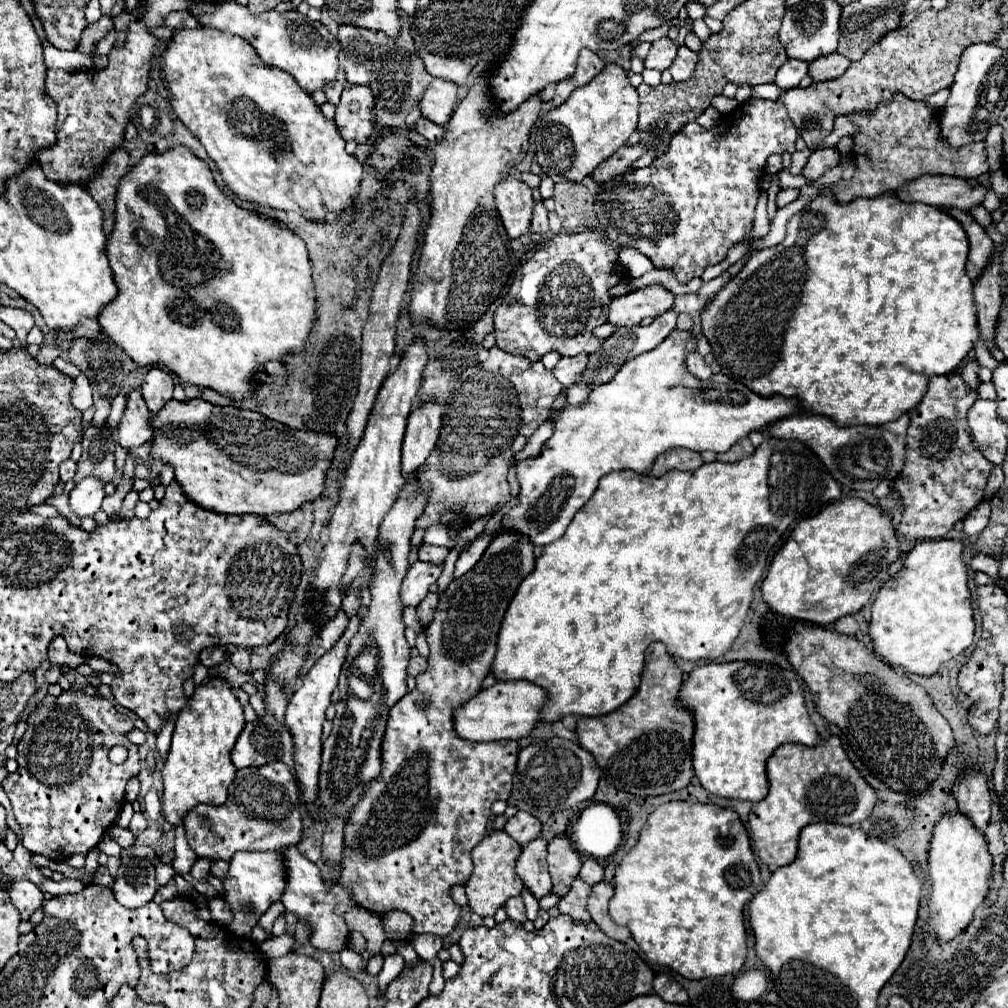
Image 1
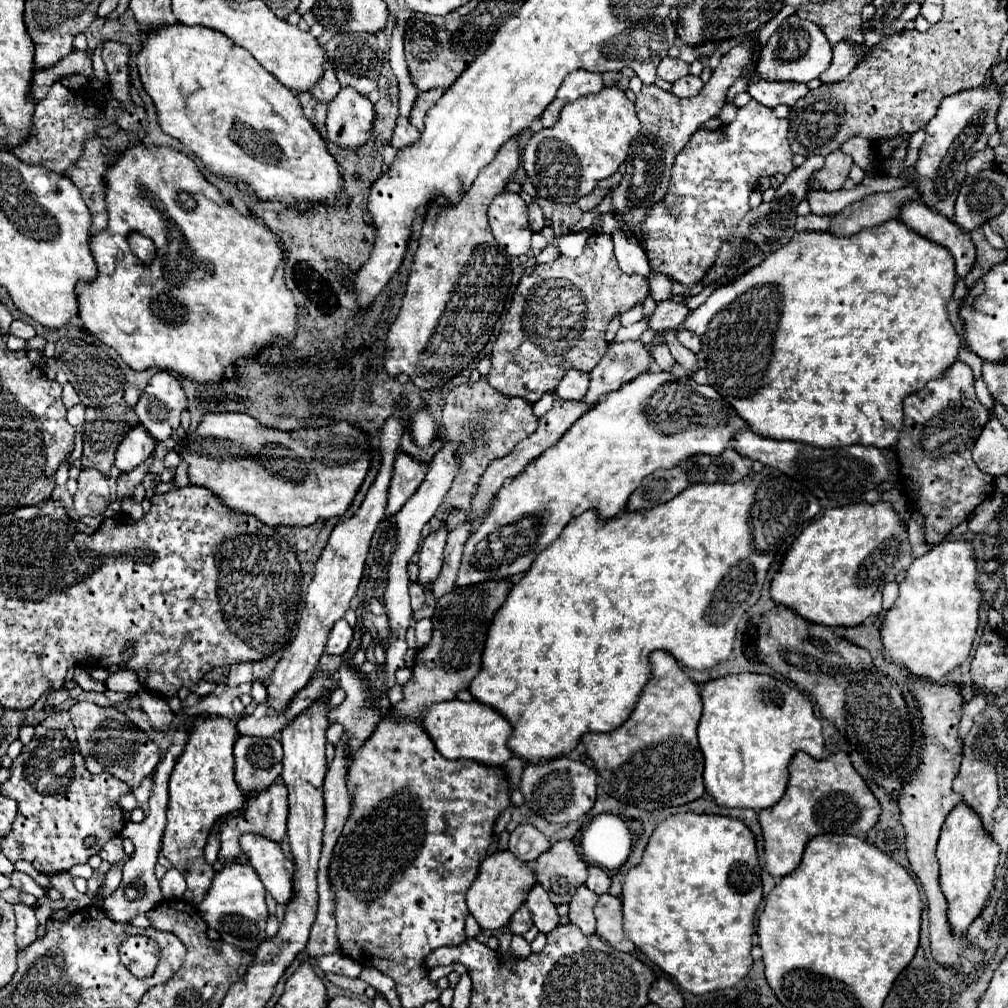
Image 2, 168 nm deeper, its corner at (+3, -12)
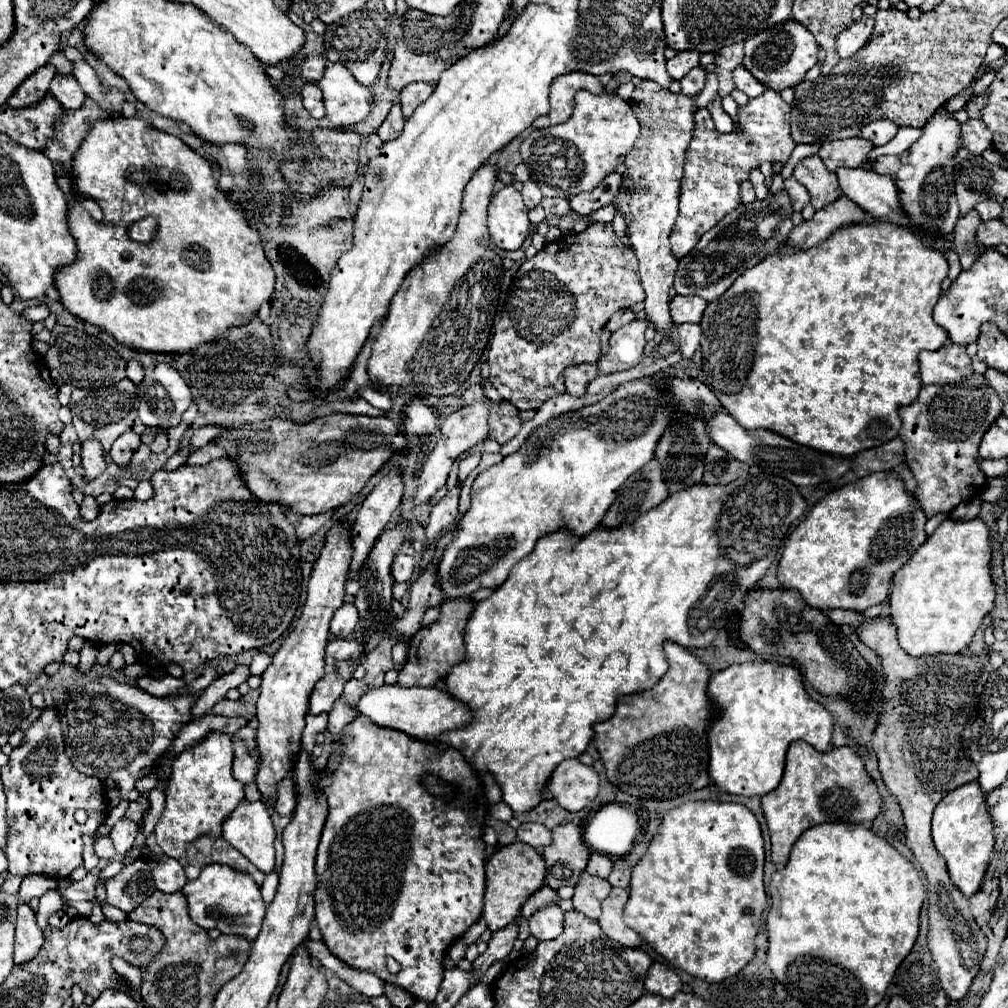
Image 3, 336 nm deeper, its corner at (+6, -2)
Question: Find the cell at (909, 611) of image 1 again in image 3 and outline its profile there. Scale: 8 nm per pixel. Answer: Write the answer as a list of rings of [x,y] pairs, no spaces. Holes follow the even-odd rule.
[[[981,518],[973,520],[943,520],[931,538],[909,558],[909,562],[895,572],[891,592],[891,620],[897,626],[897,638],[901,648],[909,656],[935,656],[935,654],[957,654],[965,650],[979,628],[981,620],[991,612],[995,600],[995,586],[989,576],[991,546],[989,530]]]

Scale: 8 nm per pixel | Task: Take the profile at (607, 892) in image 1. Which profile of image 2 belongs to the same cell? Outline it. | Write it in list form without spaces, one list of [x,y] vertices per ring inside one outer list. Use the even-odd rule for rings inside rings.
[[[602,894],[600,902],[594,908],[598,922],[596,932],[608,940],[608,944],[620,952],[634,952],[636,946],[630,942],[622,930],[622,900],[612,894]]]

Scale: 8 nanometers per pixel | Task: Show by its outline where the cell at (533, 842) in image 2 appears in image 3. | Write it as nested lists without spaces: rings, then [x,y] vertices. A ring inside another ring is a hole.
[[[523,822],[517,828],[517,840],[533,848],[543,848],[551,844],[551,830],[547,830],[543,824],[537,824],[537,822]]]

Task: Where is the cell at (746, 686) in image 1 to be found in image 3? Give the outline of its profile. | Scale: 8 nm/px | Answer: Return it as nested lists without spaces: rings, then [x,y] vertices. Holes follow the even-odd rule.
[[[763,660],[733,664],[725,670],[715,672],[709,678],[707,696],[713,708],[713,718],[709,720],[707,726],[709,778],[723,792],[735,796],[765,796],[767,792],[775,790],[783,778],[785,756],[791,742],[805,740],[819,752],[825,752],[831,744],[831,732],[833,732],[831,714],[805,692],[803,678],[795,666]]]

